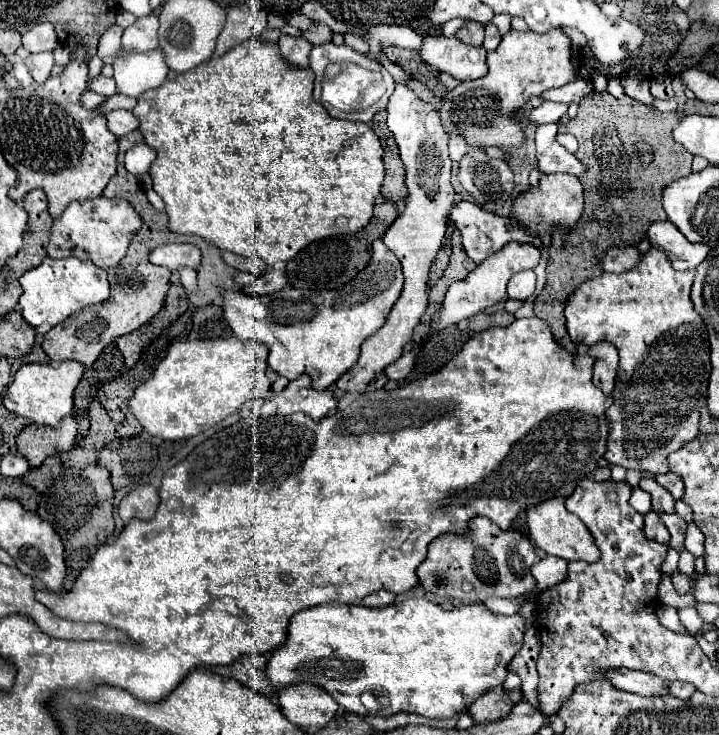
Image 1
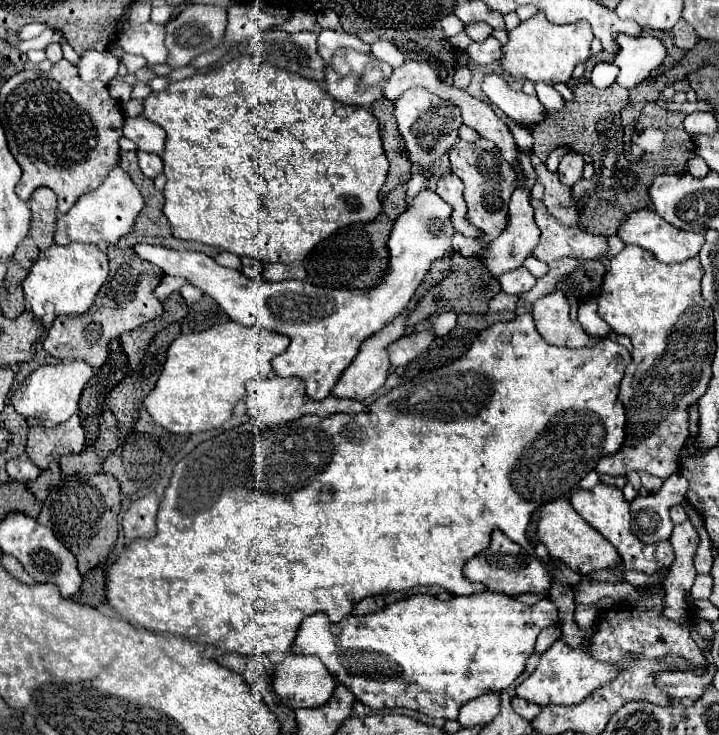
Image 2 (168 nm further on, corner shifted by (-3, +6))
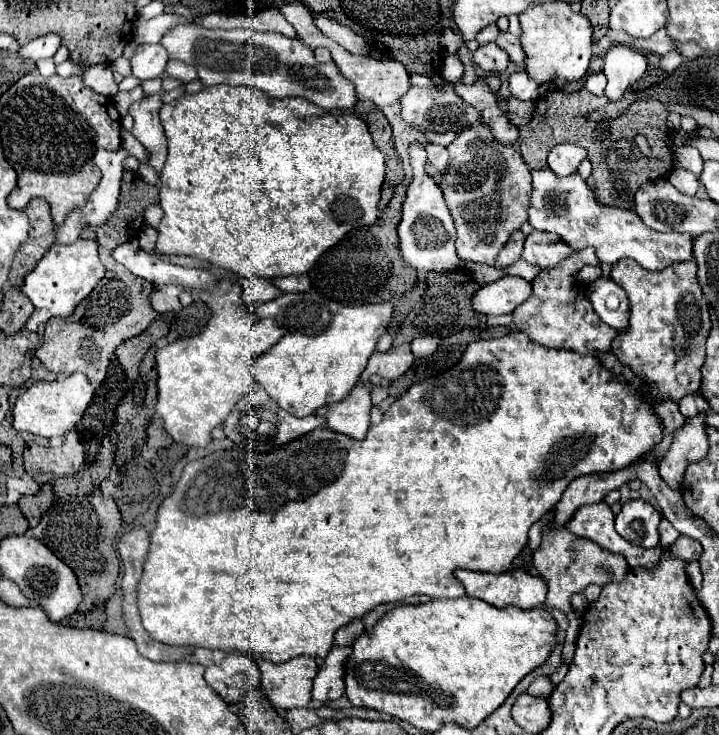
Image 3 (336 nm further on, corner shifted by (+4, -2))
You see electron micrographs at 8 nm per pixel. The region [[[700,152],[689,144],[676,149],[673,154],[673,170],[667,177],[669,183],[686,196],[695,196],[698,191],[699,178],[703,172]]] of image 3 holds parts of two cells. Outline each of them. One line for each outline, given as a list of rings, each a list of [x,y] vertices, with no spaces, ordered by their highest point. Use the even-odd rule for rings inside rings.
[[[691,144],[676,149],[673,154],[673,168],[686,169],[697,178],[700,178],[703,172],[703,162],[698,149]]]
[[[673,168],[667,179],[673,187],[676,187],[680,193],[686,196],[695,196],[701,183],[692,172],[678,168]]]

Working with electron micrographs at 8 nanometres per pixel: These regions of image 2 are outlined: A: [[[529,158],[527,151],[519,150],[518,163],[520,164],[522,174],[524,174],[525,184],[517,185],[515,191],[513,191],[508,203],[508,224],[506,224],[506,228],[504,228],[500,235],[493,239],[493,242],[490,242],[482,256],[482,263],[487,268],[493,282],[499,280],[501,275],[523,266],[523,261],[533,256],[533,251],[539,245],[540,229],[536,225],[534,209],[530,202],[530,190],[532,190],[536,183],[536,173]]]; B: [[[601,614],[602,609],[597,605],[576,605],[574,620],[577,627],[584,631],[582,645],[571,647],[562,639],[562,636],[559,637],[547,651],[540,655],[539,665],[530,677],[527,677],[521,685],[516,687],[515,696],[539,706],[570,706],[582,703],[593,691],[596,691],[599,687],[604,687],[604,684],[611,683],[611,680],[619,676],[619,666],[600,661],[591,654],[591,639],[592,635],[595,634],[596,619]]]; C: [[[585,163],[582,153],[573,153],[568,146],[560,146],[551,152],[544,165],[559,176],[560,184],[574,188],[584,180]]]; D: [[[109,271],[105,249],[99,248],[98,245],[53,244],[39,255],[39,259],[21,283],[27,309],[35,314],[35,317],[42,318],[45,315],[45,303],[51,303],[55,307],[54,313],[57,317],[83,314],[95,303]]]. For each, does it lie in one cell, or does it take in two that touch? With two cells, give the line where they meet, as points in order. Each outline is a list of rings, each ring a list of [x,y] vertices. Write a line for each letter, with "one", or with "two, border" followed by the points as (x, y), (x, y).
A: one
B: one
C: two, border (571, 152), (566, 153), (559, 160), (556, 173)
D: one

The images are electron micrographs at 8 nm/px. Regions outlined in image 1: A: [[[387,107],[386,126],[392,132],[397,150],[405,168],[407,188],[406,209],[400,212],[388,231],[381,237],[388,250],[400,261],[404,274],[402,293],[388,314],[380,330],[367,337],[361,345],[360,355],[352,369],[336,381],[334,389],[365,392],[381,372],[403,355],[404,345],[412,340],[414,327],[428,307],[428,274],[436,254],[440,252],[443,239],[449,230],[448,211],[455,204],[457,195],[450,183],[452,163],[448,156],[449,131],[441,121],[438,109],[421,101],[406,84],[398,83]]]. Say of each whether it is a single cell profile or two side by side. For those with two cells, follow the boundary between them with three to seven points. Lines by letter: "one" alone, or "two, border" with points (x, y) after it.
A: one

